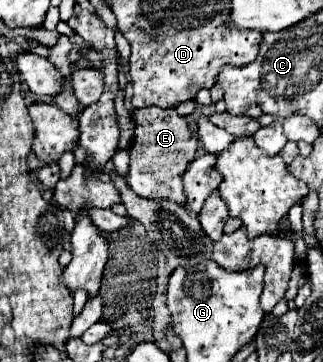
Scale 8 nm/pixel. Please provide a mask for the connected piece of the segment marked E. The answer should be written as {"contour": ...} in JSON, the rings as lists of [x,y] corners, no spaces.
{"contour":[[[157,106],[135,108],[133,120],[135,120],[135,138],[133,146],[129,148],[131,162],[125,176],[129,188],[143,198],[167,198],[183,206],[185,196],[181,174],[185,172],[187,164],[195,158],[195,150],[199,146],[195,134],[187,126],[185,118],[171,108],[157,108]]]}

